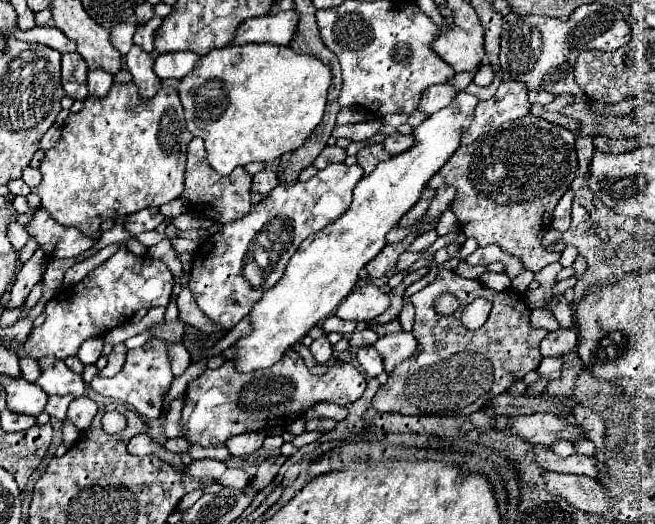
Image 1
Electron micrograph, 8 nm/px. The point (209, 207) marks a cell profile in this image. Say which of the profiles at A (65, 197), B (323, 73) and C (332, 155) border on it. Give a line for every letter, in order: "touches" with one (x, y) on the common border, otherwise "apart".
A: touches (185, 166)
B: touches (210, 164)
C: apart

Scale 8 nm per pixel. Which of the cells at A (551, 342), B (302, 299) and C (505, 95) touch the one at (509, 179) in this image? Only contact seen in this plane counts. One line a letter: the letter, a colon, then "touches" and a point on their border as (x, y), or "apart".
A: apart
B: touches (442, 166)
C: touches (495, 127)

